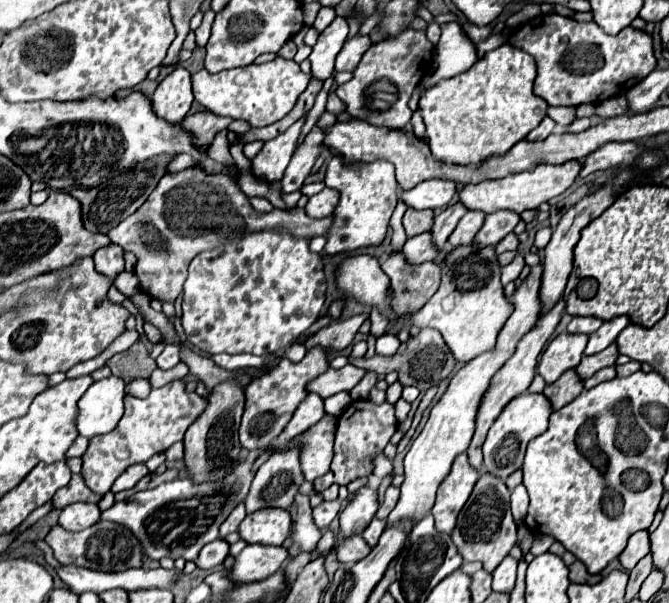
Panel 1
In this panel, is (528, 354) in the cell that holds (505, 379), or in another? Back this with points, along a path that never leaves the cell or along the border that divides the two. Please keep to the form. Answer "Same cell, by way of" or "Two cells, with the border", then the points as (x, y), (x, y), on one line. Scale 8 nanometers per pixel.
Same cell, by way of (520, 370)

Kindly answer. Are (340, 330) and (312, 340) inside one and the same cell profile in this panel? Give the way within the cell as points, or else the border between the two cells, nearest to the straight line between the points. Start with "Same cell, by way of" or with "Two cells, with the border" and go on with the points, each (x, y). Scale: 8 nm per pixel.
Same cell, by way of (326, 336)

